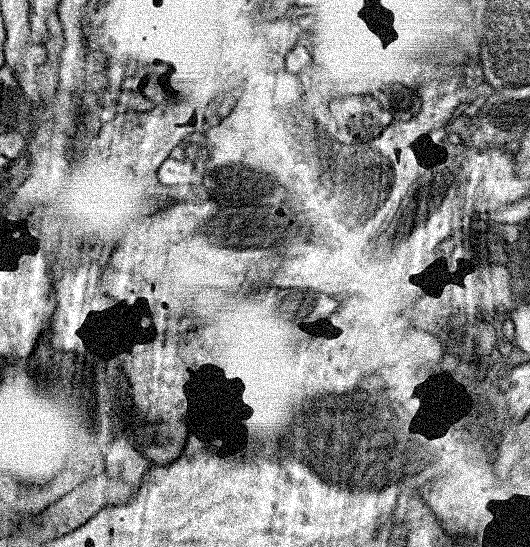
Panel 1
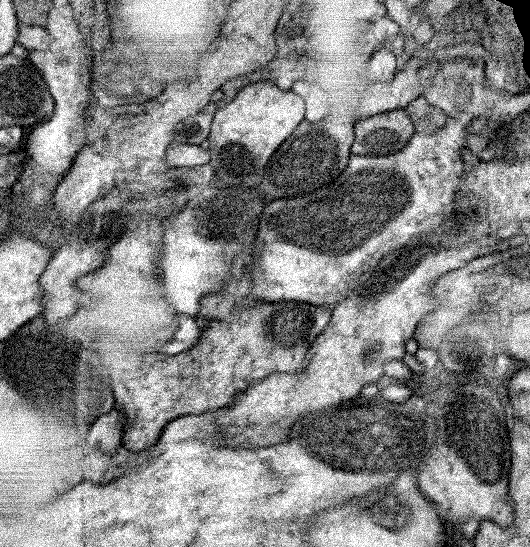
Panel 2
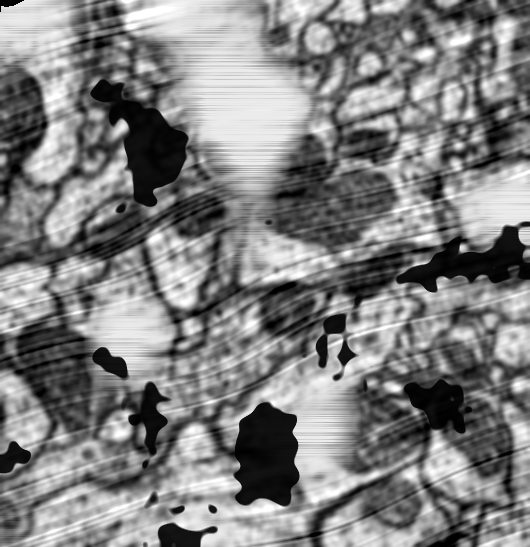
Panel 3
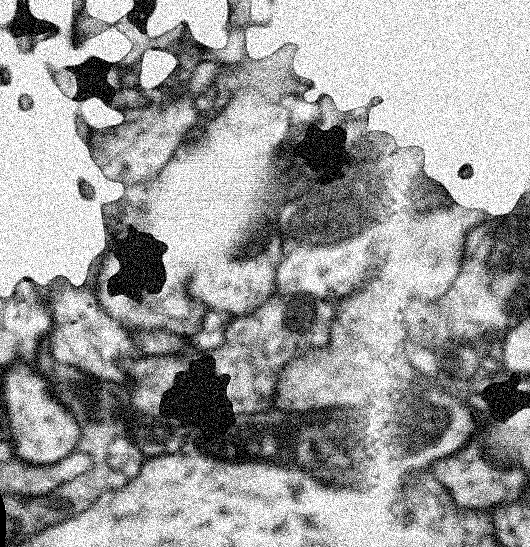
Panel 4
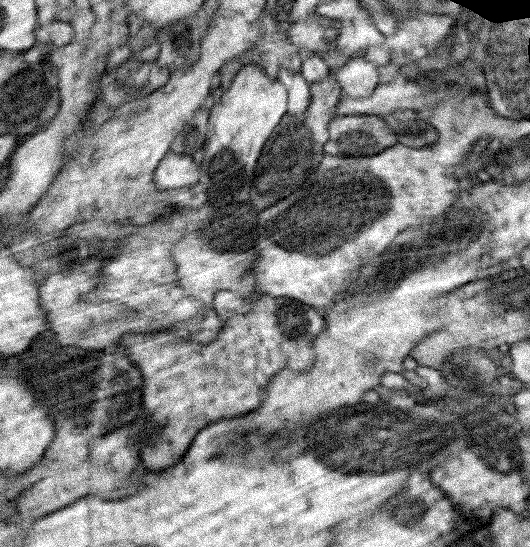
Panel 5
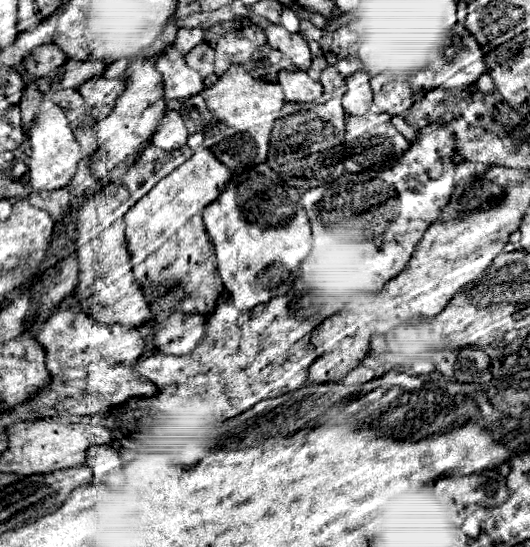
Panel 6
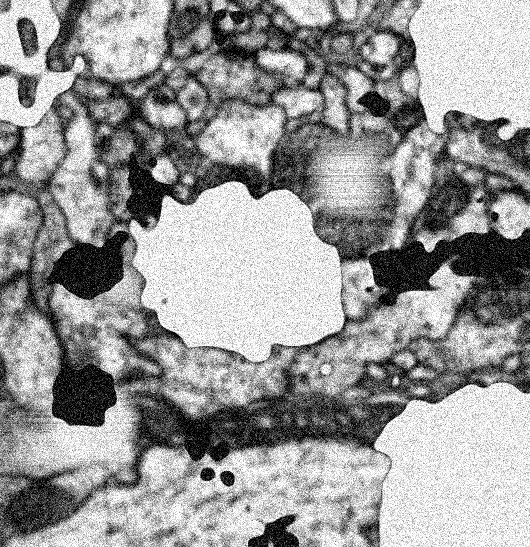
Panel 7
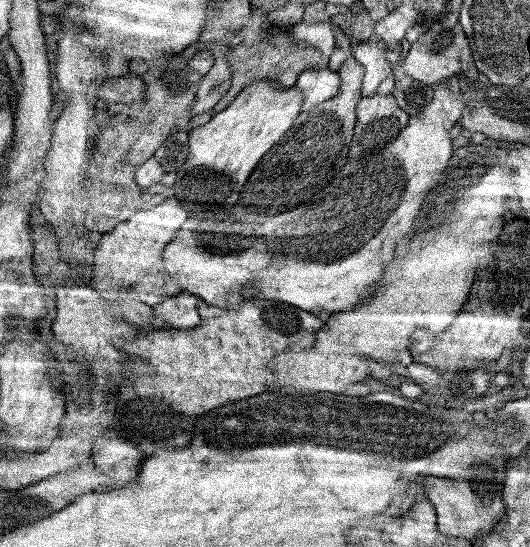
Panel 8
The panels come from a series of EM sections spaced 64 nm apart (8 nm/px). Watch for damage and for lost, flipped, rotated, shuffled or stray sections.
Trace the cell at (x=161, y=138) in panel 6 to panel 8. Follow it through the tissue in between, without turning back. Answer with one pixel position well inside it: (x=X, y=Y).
(x=148, y=174)

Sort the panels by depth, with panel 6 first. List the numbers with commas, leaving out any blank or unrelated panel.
6, 7, 8, 4, 1, 5, 2, 3

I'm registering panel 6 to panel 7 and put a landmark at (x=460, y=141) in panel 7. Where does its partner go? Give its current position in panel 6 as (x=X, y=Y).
(x=478, y=141)

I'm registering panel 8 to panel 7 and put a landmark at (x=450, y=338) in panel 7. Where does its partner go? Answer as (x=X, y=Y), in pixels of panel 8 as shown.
(x=448, y=334)

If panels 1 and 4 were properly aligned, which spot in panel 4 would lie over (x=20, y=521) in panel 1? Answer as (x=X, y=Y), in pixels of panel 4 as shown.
(x=29, y=504)

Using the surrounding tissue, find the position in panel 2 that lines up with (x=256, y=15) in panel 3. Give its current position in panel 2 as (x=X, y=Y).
(x=268, y=8)

